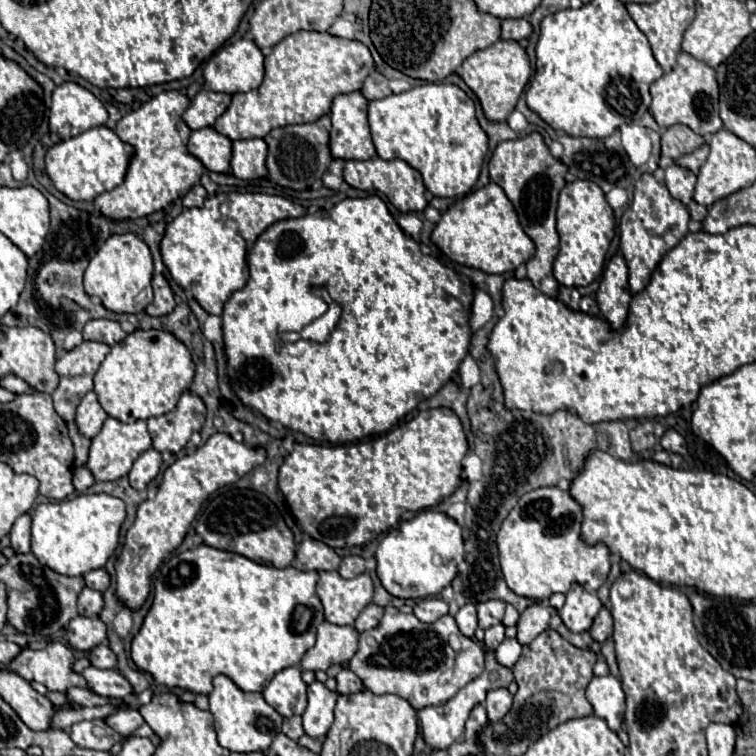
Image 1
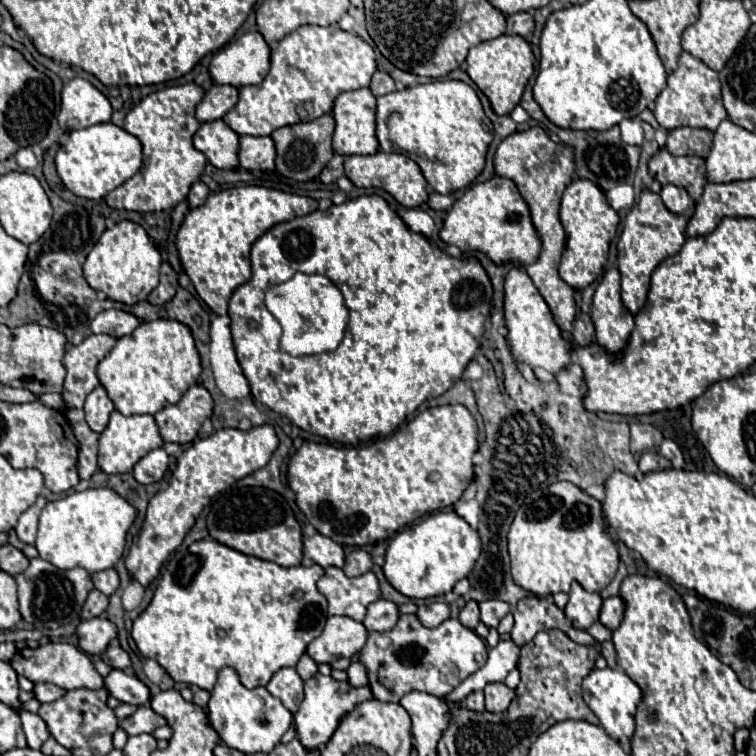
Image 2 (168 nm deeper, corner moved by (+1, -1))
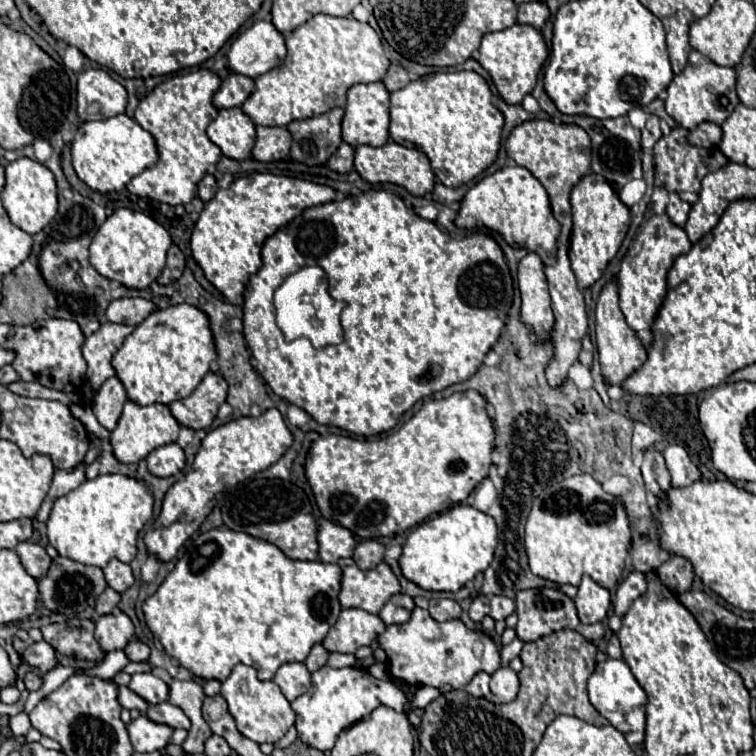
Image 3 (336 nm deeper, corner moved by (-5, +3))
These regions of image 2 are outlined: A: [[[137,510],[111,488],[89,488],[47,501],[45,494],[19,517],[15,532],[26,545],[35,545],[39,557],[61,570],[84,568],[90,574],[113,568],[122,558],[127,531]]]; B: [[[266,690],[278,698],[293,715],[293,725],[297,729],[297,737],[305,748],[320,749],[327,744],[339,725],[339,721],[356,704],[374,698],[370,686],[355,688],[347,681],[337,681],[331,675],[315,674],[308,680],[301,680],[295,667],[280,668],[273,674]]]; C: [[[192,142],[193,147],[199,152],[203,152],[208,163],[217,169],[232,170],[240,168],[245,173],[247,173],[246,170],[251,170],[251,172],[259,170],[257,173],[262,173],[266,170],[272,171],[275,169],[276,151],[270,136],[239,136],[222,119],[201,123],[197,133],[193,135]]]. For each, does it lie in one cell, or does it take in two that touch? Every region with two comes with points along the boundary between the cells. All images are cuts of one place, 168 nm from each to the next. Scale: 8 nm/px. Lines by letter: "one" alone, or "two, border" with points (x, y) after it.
A: two, border (47, 501), (39, 512), (34, 543)
B: two, border (304, 680), (303, 697), (294, 714)
C: two, border (240, 136), (238, 138), (237, 150), (237, 165), (239, 167)

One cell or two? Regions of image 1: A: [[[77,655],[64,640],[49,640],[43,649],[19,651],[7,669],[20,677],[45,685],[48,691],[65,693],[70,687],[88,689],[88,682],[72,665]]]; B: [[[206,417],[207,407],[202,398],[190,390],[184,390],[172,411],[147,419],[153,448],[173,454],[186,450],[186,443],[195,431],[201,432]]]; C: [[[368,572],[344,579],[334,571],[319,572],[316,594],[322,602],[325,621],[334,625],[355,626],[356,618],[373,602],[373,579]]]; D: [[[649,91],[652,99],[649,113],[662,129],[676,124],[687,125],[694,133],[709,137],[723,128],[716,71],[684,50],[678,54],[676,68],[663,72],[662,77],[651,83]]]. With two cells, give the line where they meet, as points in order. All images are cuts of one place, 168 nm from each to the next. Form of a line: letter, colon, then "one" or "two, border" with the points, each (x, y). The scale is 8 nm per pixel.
A: one
B: one
C: one
D: one

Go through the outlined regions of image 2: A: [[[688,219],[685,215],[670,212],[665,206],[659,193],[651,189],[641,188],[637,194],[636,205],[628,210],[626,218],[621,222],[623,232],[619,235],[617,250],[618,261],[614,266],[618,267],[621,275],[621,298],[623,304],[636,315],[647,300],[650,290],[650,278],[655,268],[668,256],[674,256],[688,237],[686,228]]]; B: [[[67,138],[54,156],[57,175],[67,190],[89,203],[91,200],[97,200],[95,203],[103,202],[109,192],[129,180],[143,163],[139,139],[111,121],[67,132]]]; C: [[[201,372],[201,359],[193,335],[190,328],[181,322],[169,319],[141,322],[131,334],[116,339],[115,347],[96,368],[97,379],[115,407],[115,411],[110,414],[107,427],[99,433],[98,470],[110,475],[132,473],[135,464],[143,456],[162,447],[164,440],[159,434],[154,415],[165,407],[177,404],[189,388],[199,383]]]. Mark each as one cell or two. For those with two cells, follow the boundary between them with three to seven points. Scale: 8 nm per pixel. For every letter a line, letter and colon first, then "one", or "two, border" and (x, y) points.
A: one
B: one
C: two, border (115, 411), (119, 411), (124, 415), (144, 413), (153, 415)

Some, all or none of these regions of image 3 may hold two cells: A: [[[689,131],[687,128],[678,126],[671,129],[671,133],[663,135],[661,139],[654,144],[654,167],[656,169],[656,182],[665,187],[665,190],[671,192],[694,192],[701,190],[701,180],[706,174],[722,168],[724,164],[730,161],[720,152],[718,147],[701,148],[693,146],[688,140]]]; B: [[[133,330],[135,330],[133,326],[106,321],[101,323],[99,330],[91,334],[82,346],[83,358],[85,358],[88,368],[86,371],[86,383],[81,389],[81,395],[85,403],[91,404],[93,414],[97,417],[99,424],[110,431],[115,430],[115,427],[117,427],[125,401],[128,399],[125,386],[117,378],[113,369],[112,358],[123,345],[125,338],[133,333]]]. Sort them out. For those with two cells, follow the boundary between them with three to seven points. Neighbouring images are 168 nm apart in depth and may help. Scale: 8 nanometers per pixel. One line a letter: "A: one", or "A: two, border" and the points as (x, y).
A: one
B: two, border (115, 375), (111, 375), (94, 392), (90, 403)

